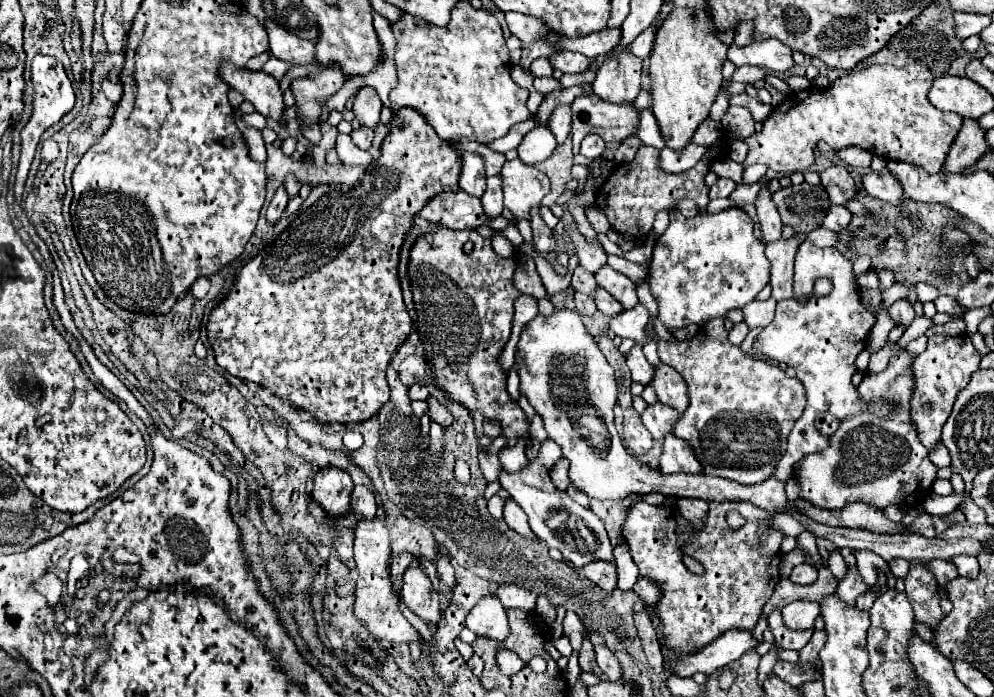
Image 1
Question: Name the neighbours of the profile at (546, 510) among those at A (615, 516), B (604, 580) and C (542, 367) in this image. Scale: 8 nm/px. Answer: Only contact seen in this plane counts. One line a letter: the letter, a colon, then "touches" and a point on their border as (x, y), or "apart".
A: touches (603, 525)
B: touches (596, 559)
C: touches (558, 444)

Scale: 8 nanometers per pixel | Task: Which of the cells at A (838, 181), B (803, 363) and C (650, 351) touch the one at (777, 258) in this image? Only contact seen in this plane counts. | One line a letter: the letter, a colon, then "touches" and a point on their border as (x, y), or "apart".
A: apart
B: touches (793, 274)
C: apart

